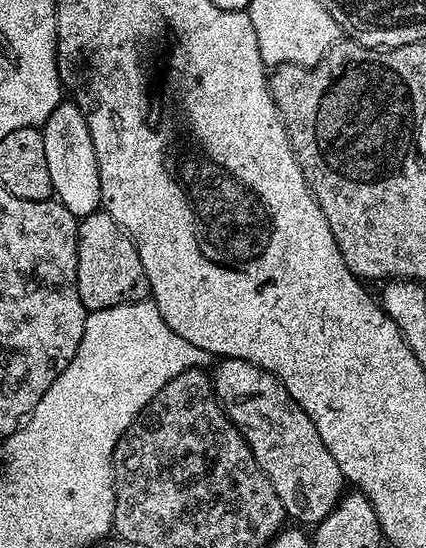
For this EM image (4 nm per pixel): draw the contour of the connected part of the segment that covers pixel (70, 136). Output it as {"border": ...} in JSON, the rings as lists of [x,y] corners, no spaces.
{"border":[[[65,99],[55,111],[51,111],[45,124],[40,126],[56,200],[78,219],[102,208],[99,163],[95,159],[95,143],[91,143],[91,131],[87,127],[85,115],[86,112],[80,105]]]}

